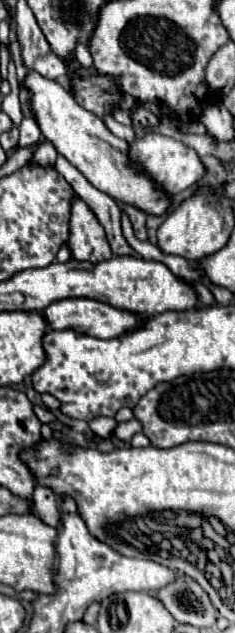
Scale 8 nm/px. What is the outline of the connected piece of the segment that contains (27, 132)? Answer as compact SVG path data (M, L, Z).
M24 118L24 120L22 120L22 124L20 124L18 128L18 147L30 146L30 144L38 142L38 140L40 140L40 136L42 136L42 134L40 134L40 126L38 126L38 122L36 122L36 120L32 120L32 118Z

